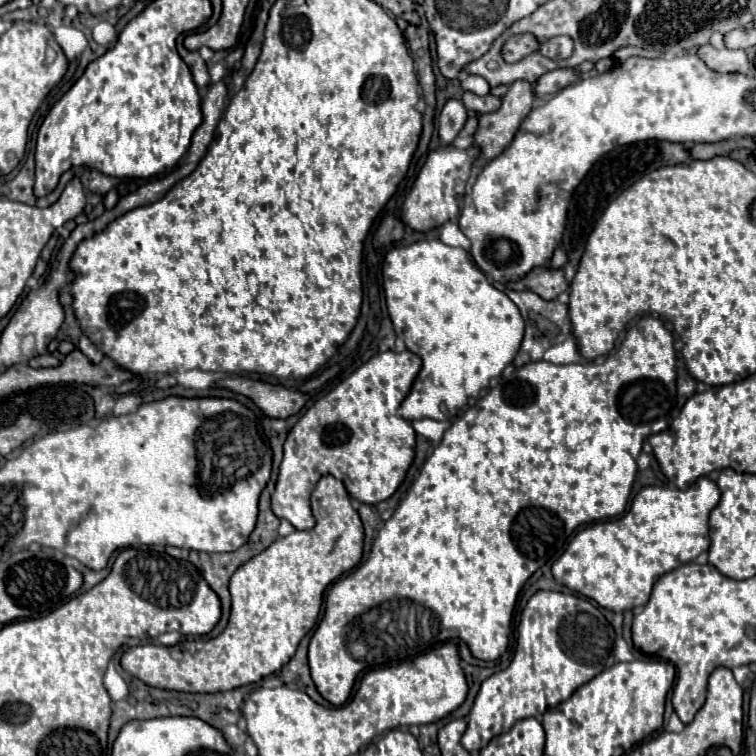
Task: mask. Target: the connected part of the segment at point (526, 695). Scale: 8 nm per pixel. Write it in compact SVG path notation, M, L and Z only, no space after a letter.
M534 593L520 617L514 659L504 671L494 673L482 683L468 715L462 745L470 753L480 751L494 735L508 731L518 719L536 717L546 707L568 699L582 683L588 683L598 671L604 671L608 661L616 663L614 629L596 605L572 593Z

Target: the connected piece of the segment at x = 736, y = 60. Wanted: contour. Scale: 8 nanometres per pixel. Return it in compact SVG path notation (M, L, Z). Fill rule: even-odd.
M702 45L698 57L714 71L720 73L748 73L748 57L744 51L734 49L716 49L712 45Z

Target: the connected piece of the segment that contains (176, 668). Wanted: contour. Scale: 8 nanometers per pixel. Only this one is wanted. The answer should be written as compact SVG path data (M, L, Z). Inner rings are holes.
M324 475L318 481L318 485L312 491L312 513L316 517L316 525L312 529L294 531L294 525L284 519L278 529L282 537L234 571L234 575L230 577L232 611L226 629L218 637L180 641L174 647L164 645L130 647L120 659L122 669L142 679L146 685L158 689L188 691L188 693L218 693L248 683L256 683L262 677L286 665L290 657L296 653L296 647L302 641L302 637L308 635L308 631L316 625L316 619L319 619L322 610L326 587L344 571L358 565L362 557L362 541L364 541L362 521L356 509L352 507L342 481L334 479L332 475Z

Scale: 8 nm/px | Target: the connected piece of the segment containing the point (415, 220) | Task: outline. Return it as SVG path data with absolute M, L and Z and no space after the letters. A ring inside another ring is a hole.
M444 145L440 149L430 151L410 193L404 199L402 221L416 231L428 231L428 229L434 229L446 221L456 219L460 211L460 202L458 201L464 194L466 183L472 175L478 155L480 155L480 149L476 145L470 145L468 149Z

